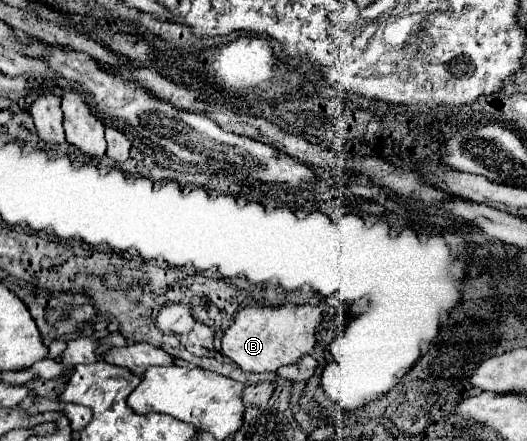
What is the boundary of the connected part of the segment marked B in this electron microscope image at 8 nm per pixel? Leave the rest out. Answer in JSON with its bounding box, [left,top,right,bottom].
[222,304,322,372]

